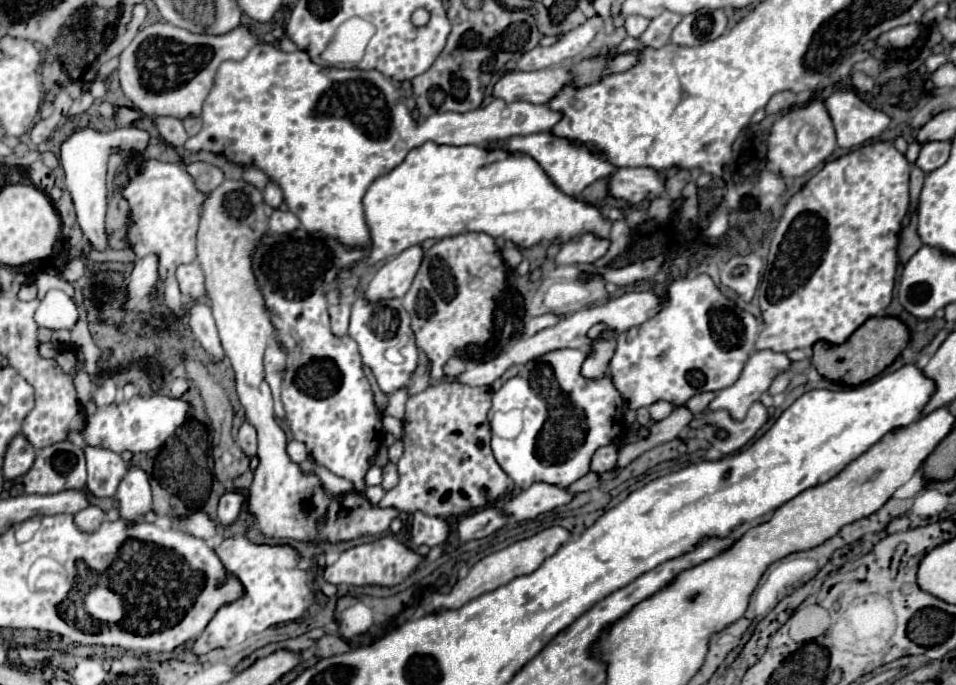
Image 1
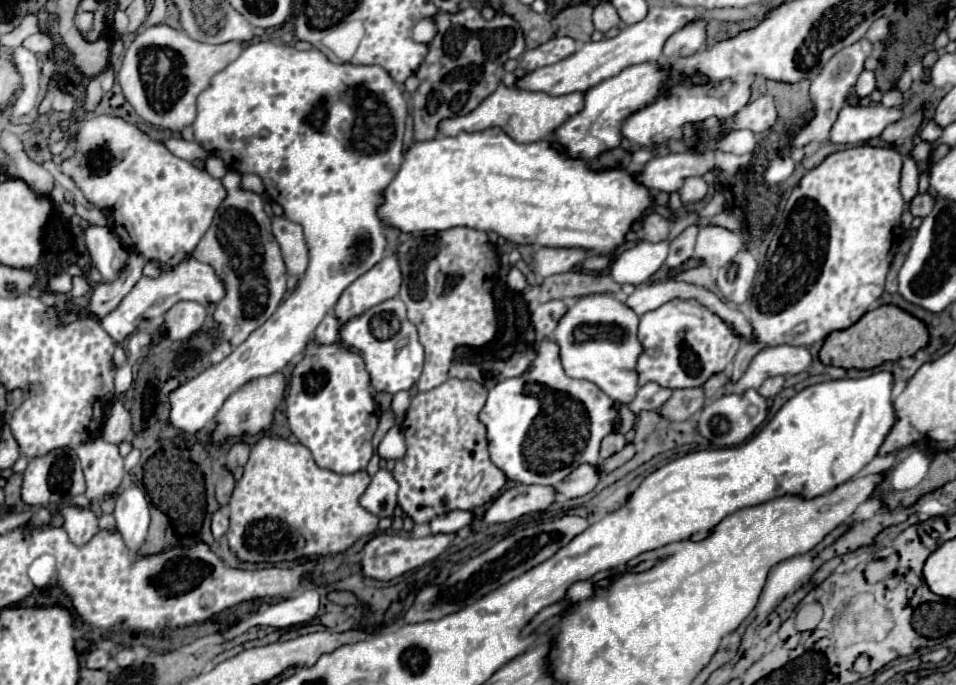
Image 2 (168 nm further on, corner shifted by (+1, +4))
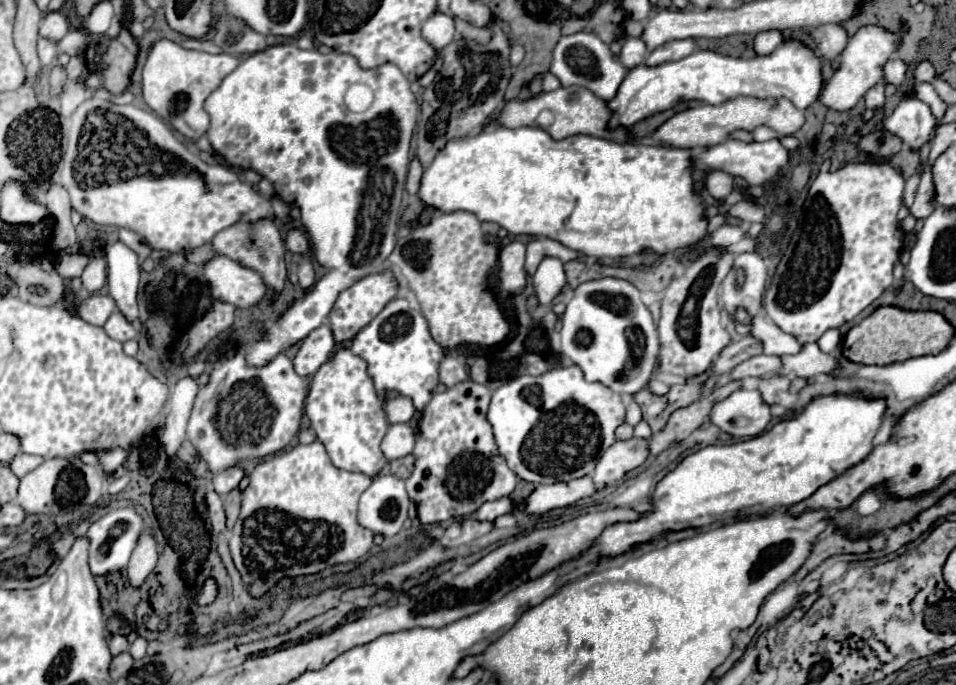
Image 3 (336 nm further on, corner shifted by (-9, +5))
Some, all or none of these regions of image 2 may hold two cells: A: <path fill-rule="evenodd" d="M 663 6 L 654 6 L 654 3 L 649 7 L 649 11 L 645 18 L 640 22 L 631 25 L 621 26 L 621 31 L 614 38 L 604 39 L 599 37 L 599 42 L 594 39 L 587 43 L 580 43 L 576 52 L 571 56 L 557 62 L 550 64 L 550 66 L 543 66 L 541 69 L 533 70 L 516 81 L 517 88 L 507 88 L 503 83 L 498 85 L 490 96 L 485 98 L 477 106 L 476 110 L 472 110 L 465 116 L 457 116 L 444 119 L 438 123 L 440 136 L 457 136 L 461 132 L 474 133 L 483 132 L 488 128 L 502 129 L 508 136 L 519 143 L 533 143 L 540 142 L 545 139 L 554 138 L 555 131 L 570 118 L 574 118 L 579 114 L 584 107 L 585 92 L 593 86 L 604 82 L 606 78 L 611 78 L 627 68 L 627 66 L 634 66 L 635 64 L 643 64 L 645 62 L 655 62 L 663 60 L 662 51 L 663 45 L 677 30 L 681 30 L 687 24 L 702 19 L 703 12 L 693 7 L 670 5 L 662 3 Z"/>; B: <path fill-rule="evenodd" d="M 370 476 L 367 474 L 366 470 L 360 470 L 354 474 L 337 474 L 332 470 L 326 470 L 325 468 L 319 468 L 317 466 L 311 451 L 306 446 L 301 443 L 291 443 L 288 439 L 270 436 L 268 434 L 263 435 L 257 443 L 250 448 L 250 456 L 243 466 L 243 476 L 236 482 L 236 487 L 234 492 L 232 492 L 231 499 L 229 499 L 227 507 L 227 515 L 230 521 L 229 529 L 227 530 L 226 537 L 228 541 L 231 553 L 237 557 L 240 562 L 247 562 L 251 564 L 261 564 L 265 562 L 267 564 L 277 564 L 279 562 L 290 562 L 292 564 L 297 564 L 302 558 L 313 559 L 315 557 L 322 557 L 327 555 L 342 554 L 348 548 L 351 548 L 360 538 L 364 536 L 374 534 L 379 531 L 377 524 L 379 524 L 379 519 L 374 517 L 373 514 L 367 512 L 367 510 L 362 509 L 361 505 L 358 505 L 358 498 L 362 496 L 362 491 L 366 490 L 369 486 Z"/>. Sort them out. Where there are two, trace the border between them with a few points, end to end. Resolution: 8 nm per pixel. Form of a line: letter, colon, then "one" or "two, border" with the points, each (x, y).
A: two, border (517, 88), (545, 91), (553, 95), (560, 95), (575, 90), (584, 92)
B: one

